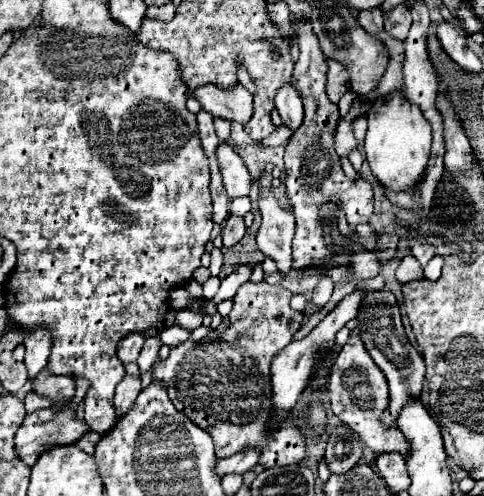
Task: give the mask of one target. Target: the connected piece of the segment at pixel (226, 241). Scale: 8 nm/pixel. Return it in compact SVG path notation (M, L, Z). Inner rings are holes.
M227 216L225 220L225 226L221 230L221 236L223 236L223 246L229 248L229 246L235 246L243 234L245 234L245 222L241 216Z

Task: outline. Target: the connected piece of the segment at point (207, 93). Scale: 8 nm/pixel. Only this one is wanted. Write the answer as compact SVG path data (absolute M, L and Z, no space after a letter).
M203 84L193 88L191 94L199 100L201 110L209 112L211 116L235 120L241 124L245 124L245 120L251 116L253 96L243 86L237 86L233 92L225 92L215 84Z

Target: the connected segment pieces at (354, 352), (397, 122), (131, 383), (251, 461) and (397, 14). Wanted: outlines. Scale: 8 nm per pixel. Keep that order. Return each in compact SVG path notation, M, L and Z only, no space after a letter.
M349 336L347 344L341 348L331 366L329 398L333 414L339 416L339 420L347 424L353 432L357 432L365 446L371 448L375 454L399 452L403 458L409 458L409 442L405 434L397 426L387 428L381 422L381 414L389 406L389 384L383 372L371 360L371 356L365 352L365 346L361 344L359 336Z
M393 92L385 98L373 102L366 114L368 121L365 136L365 156L375 178L391 192L409 192L423 178L431 154L431 124L425 120L423 112L409 104L401 92Z
M125 374L125 378L119 382L115 398L113 398L113 406L115 406L117 418L123 418L129 412L129 408L137 400L139 392L141 392L141 378L133 378L133 376Z
M249 448L245 452L237 452L229 458L217 458L215 476L221 480L227 474L245 474L255 464L257 464L257 452L253 452L253 448Z
M397 6L393 8L387 16L385 16L385 32L389 36L397 36L399 40L403 40L409 32L411 26L411 12L407 6Z

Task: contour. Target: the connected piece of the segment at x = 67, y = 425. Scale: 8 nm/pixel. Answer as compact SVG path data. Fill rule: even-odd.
M37 410L25 416L19 426L15 452L27 466L33 466L45 448L55 444L73 444L85 432L89 432L89 428L85 428L85 424L79 422L71 410Z

